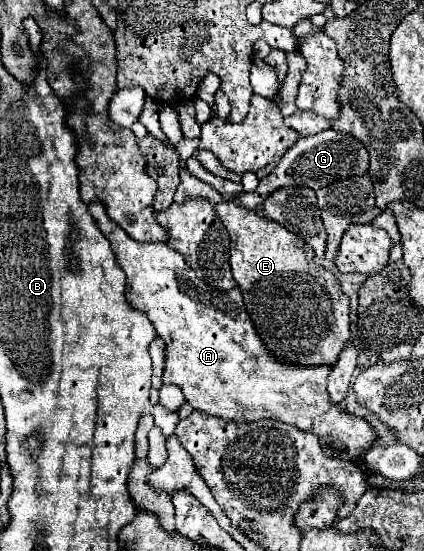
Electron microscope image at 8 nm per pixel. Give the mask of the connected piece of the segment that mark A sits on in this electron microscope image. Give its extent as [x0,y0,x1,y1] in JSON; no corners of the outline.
[88,202,376,460]

